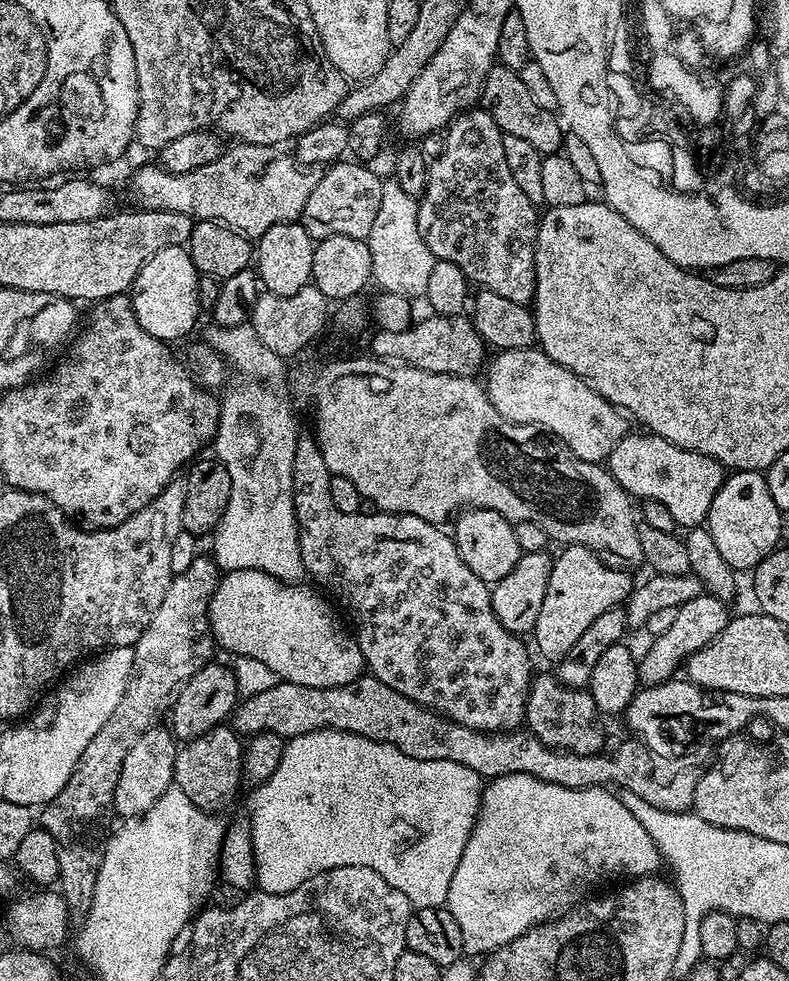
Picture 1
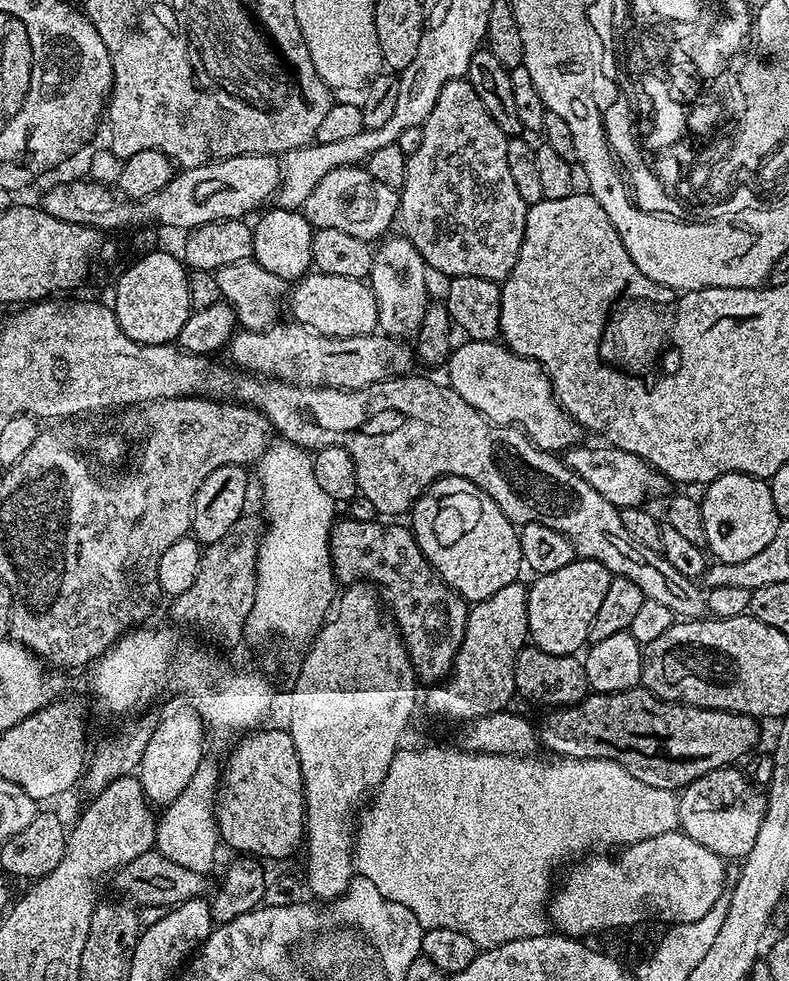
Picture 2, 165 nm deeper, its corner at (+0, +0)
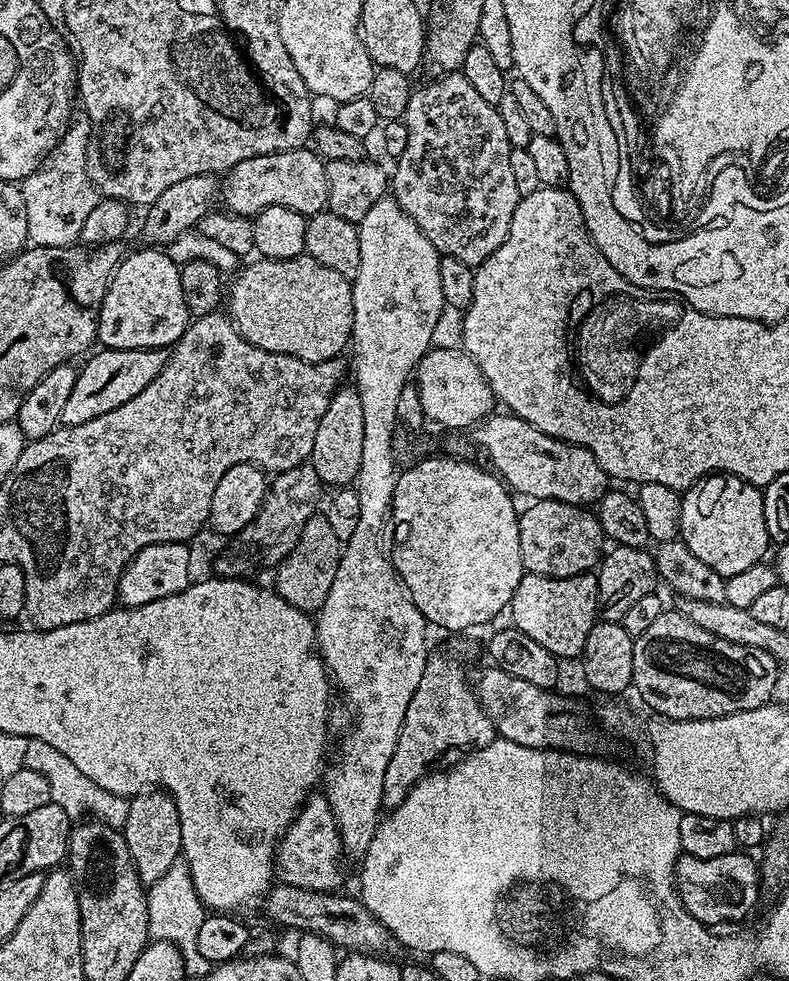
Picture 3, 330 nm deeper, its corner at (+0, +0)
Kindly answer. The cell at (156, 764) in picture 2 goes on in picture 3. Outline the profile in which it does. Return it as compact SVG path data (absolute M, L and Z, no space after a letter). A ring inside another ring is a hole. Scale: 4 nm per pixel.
M149 790L129 799L130 814L126 814L123 834L130 858L145 886L158 882L181 859L182 822L178 822L178 806L163 790Z

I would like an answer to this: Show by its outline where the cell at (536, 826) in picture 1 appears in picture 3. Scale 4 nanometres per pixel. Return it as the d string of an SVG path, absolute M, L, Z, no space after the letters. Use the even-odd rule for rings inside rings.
M744 850L727 852L722 858L694 858L681 855L676 864L676 888L686 910L698 922L709 926L728 924L731 920L744 920L760 900L762 872Z

